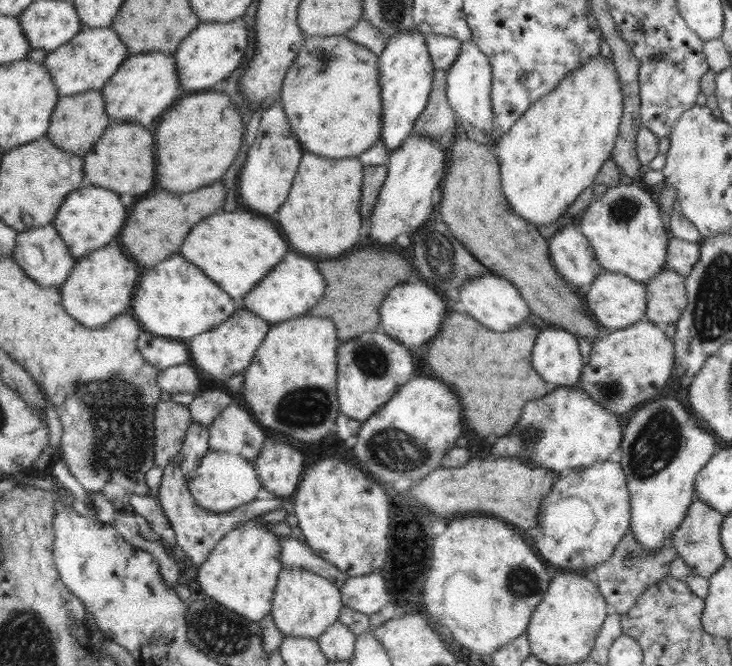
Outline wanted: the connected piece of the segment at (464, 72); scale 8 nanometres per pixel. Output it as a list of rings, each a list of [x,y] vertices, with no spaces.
[[[471,40],[462,41],[455,63],[447,70],[447,101],[457,118],[483,132],[495,127],[491,98],[492,77],[493,68],[487,56]]]

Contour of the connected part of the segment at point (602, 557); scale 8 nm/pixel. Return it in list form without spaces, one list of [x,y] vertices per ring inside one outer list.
[[[600,462],[581,472],[554,481],[552,490],[539,504],[536,532],[524,534],[536,542],[532,548],[547,564],[560,570],[587,572],[606,562],[631,526],[631,504],[620,463]]]

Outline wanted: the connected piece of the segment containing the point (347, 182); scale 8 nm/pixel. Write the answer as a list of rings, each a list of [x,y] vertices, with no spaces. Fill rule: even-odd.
[[[304,152],[298,165],[298,172],[294,177],[294,184],[290,190],[290,196],[278,210],[278,224],[280,230],[286,234],[290,246],[298,252],[306,252],[308,256],[338,256],[344,250],[352,248],[356,244],[364,244],[360,237],[363,217],[360,218],[360,199],[364,166],[357,157],[326,158],[316,154]]]

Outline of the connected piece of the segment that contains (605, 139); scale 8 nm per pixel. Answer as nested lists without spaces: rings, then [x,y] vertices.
[[[598,54],[589,58],[580,68],[569,72],[558,84],[554,90],[551,90],[548,94],[545,94],[542,98],[539,98],[536,102],[530,105],[530,108],[517,118],[517,121],[510,127],[510,130],[500,137],[500,140],[496,142],[494,153],[499,162],[500,177],[501,177],[501,189],[504,196],[511,206],[514,215],[534,224],[536,228],[550,228],[554,226],[556,220],[566,213],[568,207],[579,197],[579,194],[588,189],[595,183],[596,175],[600,172],[601,166],[612,158],[611,152],[615,147],[615,140],[619,131],[619,124],[621,116],[623,115],[623,96],[619,78],[617,77],[616,67],[613,60],[604,59],[602,55]]]

